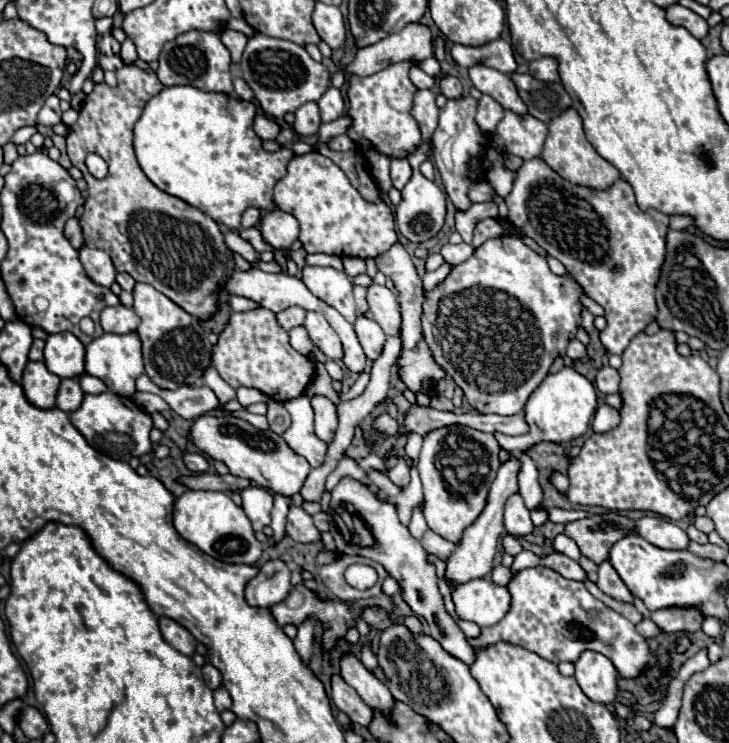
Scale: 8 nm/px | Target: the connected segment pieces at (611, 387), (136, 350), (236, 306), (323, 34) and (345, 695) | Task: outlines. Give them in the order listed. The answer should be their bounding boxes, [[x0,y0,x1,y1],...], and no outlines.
[[595,365,619,395],[85,333,145,397],[227,297,257,311],[313,3,347,51],[333,675,373,727]]

